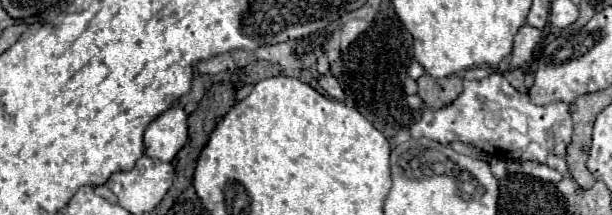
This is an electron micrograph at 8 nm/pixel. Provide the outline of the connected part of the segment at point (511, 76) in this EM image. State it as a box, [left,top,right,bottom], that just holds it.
[506,70,528,94]

